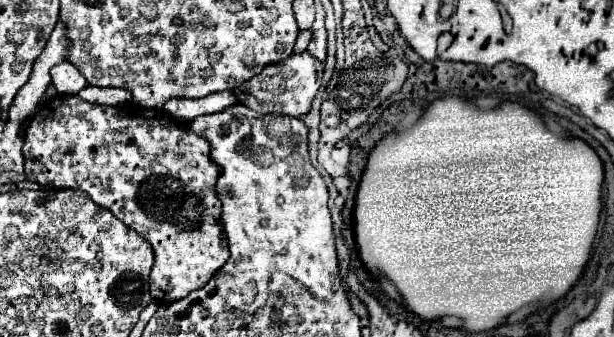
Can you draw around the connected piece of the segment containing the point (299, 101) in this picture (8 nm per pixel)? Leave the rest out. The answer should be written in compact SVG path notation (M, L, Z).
M310 52L292 54L286 60L264 66L260 74L236 86L232 94L238 98L238 102L256 110L258 114L288 114L288 116L300 118L306 112L310 112L312 100L320 88L322 70L324 70L324 64L318 58L314 58Z

